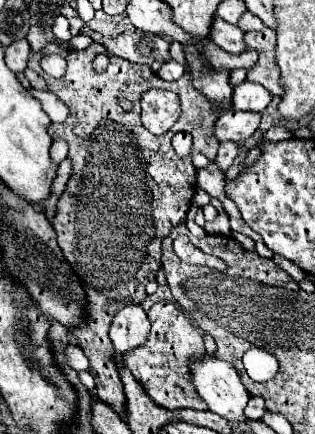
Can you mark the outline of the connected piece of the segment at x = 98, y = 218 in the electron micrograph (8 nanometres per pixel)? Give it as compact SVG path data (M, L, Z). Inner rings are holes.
M96 42L90 44L82 52L62 50L56 44L48 44L42 52L32 52L28 68L38 72L38 76L42 76L46 80L48 90L52 94L56 94L70 110L70 114L64 122L48 126L48 134L54 140L66 140L68 142L68 146L70 146L68 158L72 160L72 176L70 176L70 180L68 180L68 184L66 184L66 188L58 200L58 210L56 210L56 216L52 220L52 226L58 234L58 246L62 248L68 264L72 266L76 276L80 280L84 280L82 288L84 288L86 300L88 300L88 304L84 308L84 324L70 328L70 336L84 350L84 354L90 360L90 374L96 380L98 398L108 402L120 414L120 412L124 412L124 388L122 388L120 376L116 372L116 352L114 352L114 346L108 338L112 314L120 306L124 306L126 302L138 302L138 304L144 302L146 284L150 280L156 280L156 272L160 268L160 244L170 234L172 226L176 226L176 222L182 222L186 218L192 196L196 192L196 168L192 166L192 158L190 156L184 156L184 158L176 156L176 152L170 144L172 136L180 130L190 132L194 138L192 152L194 154L200 152L206 158L216 158L218 142L216 142L216 136L212 134L212 122L216 122L220 112L216 112L218 108L200 90L194 88L192 74L188 74L188 72L179 80L166 82L148 64L140 66L140 64L132 64L124 58L110 56L108 70L98 74L92 70L92 58L98 52L104 54L106 48L102 44L96 44ZM46 54L64 54L68 68L66 68L66 74L62 78L52 78L42 70L40 60ZM150 88L172 90L182 100L180 120L174 124L174 128L170 128L162 136L150 134L140 122L140 96ZM120 98L134 102L130 112L126 112L118 104Z

